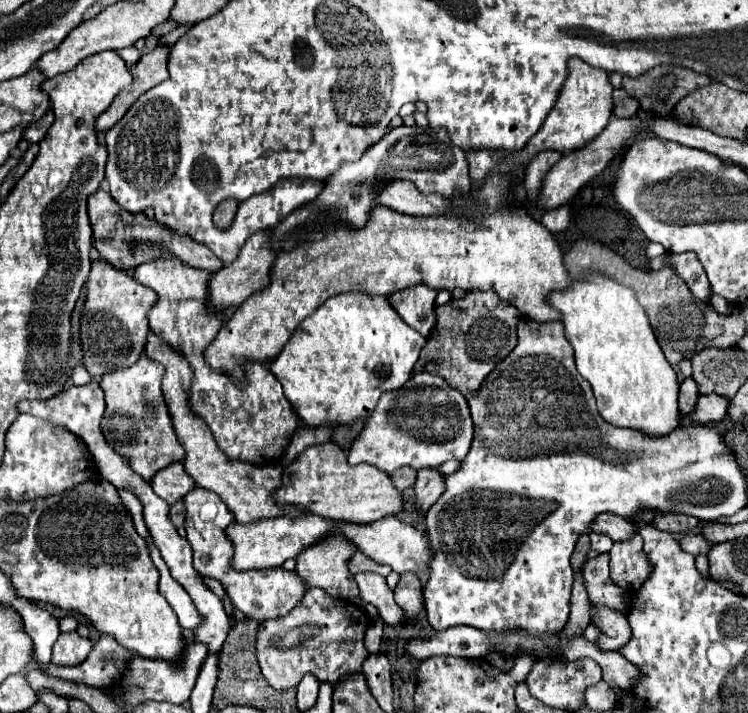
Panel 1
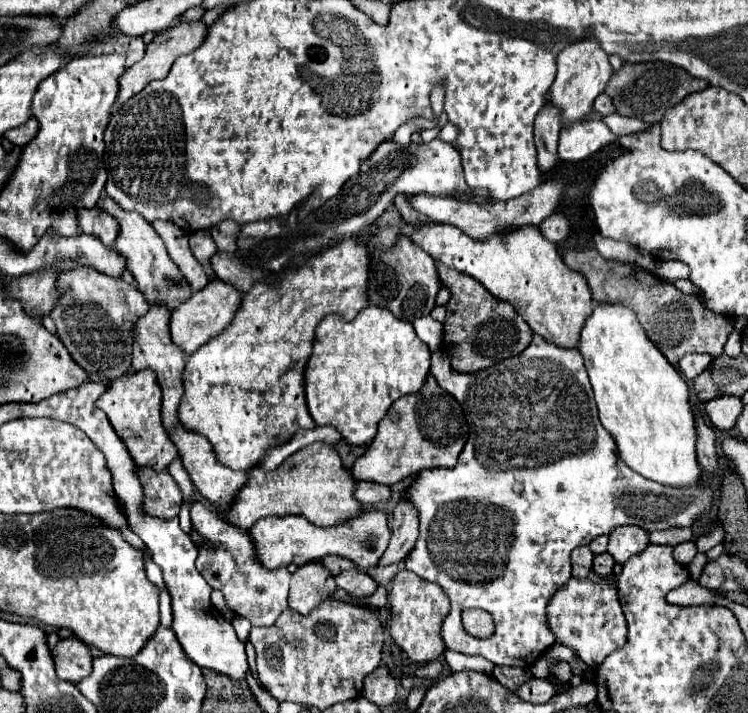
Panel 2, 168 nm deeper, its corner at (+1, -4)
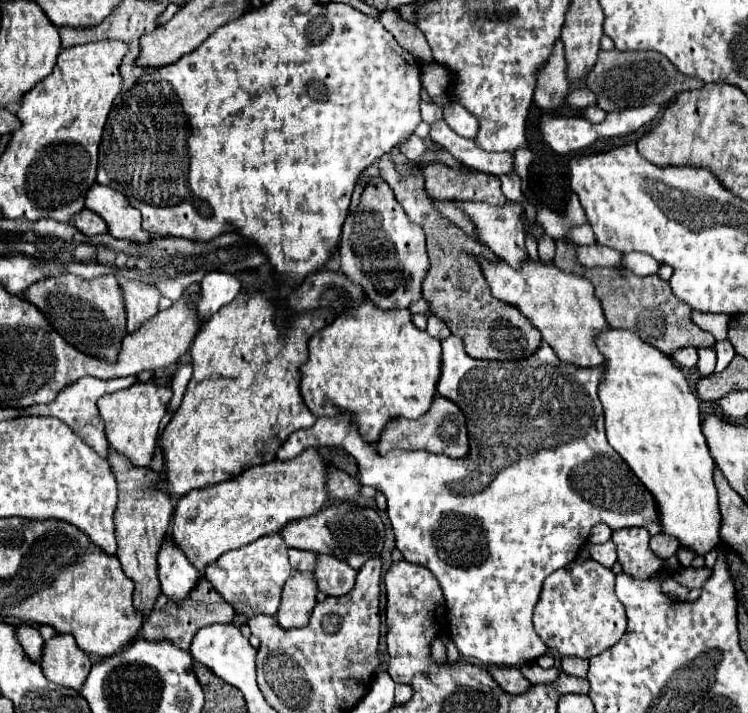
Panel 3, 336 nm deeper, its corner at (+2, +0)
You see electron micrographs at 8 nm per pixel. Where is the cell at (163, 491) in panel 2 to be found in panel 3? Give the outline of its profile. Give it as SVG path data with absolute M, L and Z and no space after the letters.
M109 452L107 456L111 464L111 472L117 480L119 500L115 508L115 534L117 534L117 558L123 566L123 572L135 582L133 606L137 612L147 618L155 606L157 596L161 594L161 582L157 574L157 554L163 538L169 534L169 522L173 516L173 500L153 486L159 482L159 474L149 468L133 466L125 456L117 452Z

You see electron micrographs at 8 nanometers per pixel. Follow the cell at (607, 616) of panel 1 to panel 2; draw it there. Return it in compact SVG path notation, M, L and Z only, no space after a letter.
M570 578L570 582L550 600L546 614L556 642L574 648L586 666L600 666L608 654L626 644L628 626L618 602L616 588L612 588L610 582L596 584L588 578Z

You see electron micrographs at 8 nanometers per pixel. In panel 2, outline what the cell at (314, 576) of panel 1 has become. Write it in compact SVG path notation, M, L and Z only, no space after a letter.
M308 562L298 566L290 582L290 608L300 614L308 614L320 602L332 598L336 588L338 586L334 576L322 562Z

